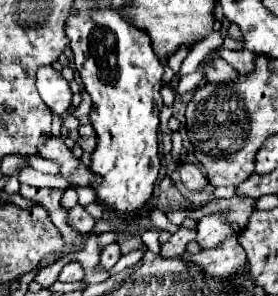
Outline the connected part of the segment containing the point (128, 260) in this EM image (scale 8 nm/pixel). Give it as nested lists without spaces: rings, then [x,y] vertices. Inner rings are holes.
[[[134,250],[126,255],[122,255],[118,262],[110,269],[109,274],[115,275],[127,267],[131,267],[143,258],[143,250]]]

